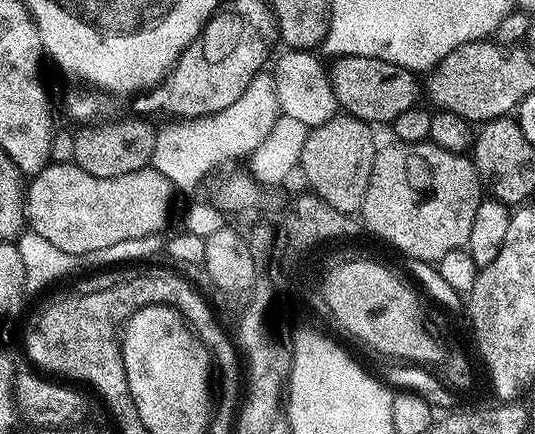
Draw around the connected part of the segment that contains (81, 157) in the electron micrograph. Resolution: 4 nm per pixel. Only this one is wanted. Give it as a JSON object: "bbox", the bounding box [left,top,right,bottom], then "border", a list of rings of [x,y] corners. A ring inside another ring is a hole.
{"bbox":[74,119,156,179],"border":[[[108,119],[103,123],[92,123],[87,127],[81,128],[76,133],[76,142],[74,143],[74,163],[82,167],[90,175],[98,179],[114,179],[118,175],[130,175],[130,171],[147,169],[152,164],[154,155],[156,130],[144,119]]]}

